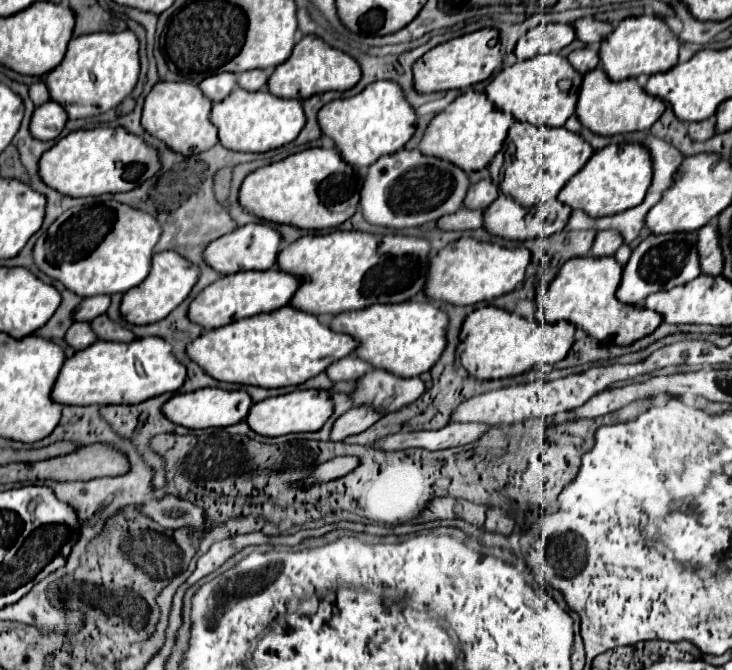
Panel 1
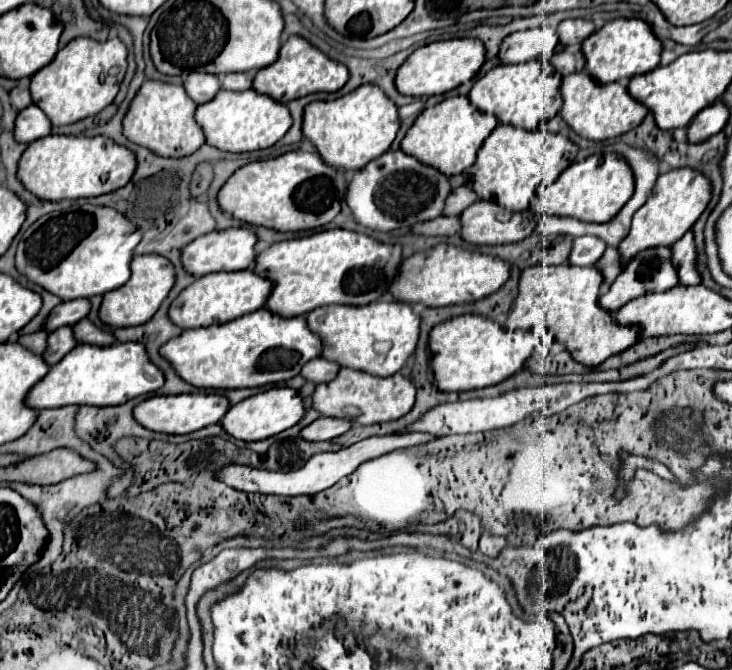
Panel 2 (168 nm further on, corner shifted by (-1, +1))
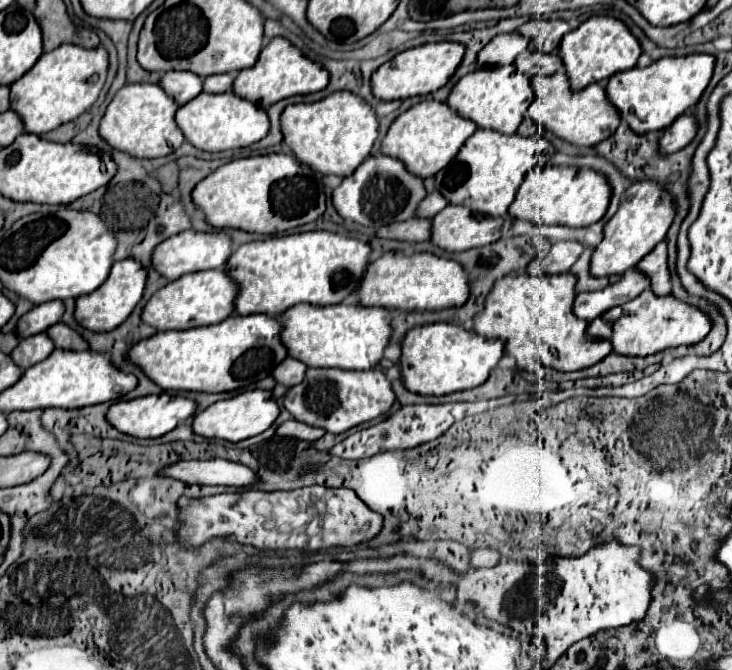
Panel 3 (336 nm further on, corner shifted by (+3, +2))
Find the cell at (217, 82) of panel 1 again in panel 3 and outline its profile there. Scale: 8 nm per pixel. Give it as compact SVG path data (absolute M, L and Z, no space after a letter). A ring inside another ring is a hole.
M167 72L159 84L181 106L203 92L203 78L191 72Z

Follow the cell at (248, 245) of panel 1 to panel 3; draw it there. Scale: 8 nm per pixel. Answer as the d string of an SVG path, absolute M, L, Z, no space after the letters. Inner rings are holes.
M187 230L181 232L173 238L167 238L157 246L157 252L153 252L153 266L171 282L177 280L189 272L199 272L199 270L209 270L209 268L225 268L225 262L233 254L231 248L231 238L225 232L197 232L197 230Z

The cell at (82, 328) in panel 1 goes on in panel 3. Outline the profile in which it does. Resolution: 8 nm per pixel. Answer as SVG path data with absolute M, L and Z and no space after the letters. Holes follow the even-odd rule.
M41 332L35 336L23 338L19 346L11 352L11 358L17 362L17 366L31 368L33 364L39 364L41 360L45 360L53 350L55 350L53 340L49 338L47 332Z

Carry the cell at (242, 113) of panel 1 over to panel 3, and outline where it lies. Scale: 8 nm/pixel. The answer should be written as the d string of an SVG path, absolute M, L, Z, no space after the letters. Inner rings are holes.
M233 90L223 92L223 94L199 94L197 100L179 106L177 110L177 124L181 126L185 138L199 150L207 152L223 152L231 148L245 148L251 146L259 140L263 140L269 132L269 116L267 112L237 96Z

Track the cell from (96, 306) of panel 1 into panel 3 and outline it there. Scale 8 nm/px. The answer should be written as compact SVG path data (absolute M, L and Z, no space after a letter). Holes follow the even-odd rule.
M51 300L51 302L37 304L31 312L27 312L19 320L17 334L21 338L25 338L25 336L31 336L31 334L37 334L37 332L45 332L47 328L57 324L63 314L65 314L65 304L61 300Z

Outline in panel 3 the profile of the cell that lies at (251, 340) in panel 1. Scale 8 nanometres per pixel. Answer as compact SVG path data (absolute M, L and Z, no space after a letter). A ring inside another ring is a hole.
M231 314L231 318L213 326L157 332L153 338L129 350L129 358L163 390L231 392L271 376L275 366L287 358L281 332L283 324L277 318L265 314Z

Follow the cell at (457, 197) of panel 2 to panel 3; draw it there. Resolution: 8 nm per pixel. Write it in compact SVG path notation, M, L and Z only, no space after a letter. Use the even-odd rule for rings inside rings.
M433 192L425 198L425 202L421 202L421 210L417 210L419 218L433 218L435 214L439 214L445 206L449 206L449 200L443 198L439 192Z

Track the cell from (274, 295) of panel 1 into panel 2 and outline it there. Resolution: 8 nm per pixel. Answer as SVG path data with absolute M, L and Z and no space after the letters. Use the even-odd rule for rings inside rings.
M243 269L237 273L209 273L197 277L189 287L185 287L169 305L169 319L181 329L195 329L207 327L215 323L233 321L245 313L253 313L261 309L271 293L273 283L255 275L251 269Z

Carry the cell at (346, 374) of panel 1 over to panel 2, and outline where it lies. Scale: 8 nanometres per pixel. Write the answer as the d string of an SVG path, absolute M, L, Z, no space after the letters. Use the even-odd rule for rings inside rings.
M317 357L317 359L311 359L309 363L305 363L305 367L301 369L301 377L311 383L327 383L329 379L335 379L337 371L339 371L337 363L329 363L329 361Z

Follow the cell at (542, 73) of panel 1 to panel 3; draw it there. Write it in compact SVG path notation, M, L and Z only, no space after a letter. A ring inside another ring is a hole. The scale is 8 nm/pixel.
M515 64L511 66L493 66L493 68L481 68L473 74L467 74L457 82L457 86L451 90L447 104L459 114L469 120L473 120L479 128L491 128L505 134L515 134L519 124L525 118L525 110L535 100L533 92L533 80L519 72Z

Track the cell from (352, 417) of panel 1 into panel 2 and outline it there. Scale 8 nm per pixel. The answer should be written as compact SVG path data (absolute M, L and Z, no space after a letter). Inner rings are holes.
M319 417L311 425L301 429L301 437L305 441L331 441L333 437L339 437L347 433L351 427L351 421L345 419L331 419L331 417Z

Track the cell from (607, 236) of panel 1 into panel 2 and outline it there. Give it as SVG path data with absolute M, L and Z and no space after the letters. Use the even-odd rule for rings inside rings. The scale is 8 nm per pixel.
M577 237L573 239L573 247L569 253L569 263L579 265L579 267L591 267L599 261L599 257L605 251L605 243L599 237Z

